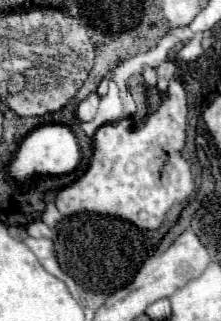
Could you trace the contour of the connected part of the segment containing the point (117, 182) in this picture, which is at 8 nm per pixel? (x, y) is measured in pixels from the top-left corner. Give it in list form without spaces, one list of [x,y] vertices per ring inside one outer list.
[[[186,92],[160,94],[160,104],[128,138],[120,124],[104,124],[93,136],[94,151],[90,168],[74,184],[62,188],[54,204],[64,216],[78,212],[96,212],[130,220],[142,230],[158,230],[166,212],[176,204],[188,204],[196,196],[190,162],[182,156],[186,144]]]

